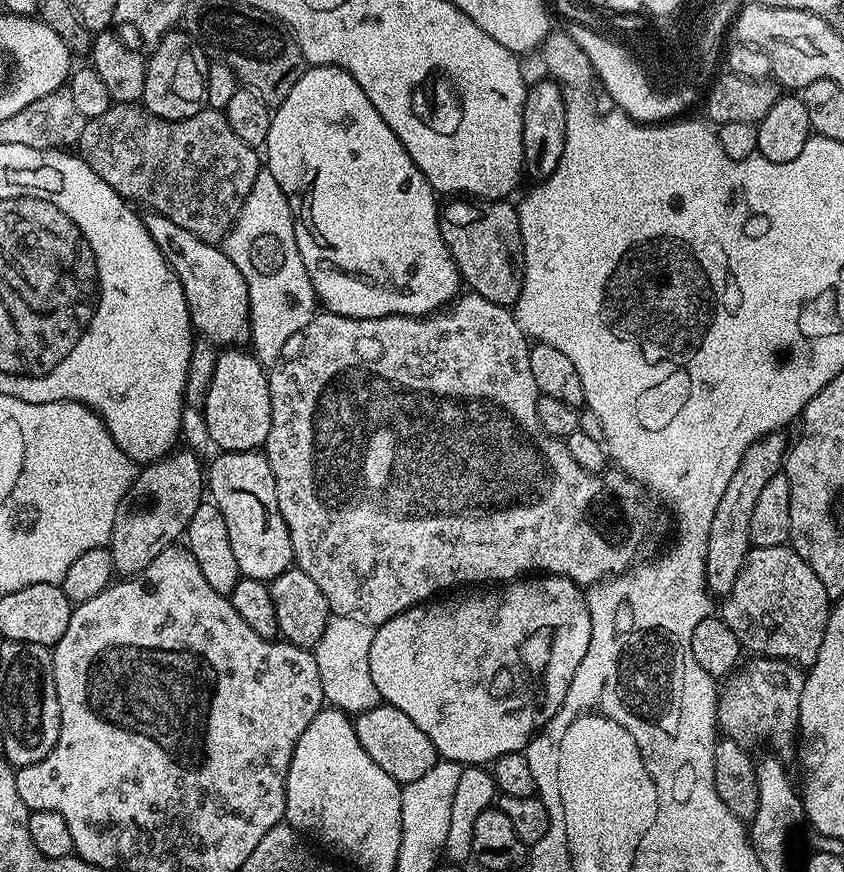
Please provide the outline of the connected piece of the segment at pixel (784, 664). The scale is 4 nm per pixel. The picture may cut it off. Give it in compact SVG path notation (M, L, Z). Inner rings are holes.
M752 658L746 664L733 671L719 689L716 701L719 731L745 746L768 743L775 755L788 758L798 744L805 673L790 660Z

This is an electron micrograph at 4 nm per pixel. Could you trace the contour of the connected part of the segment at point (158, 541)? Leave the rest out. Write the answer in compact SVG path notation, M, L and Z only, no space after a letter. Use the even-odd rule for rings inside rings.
M176 450L160 460L153 460L151 464L143 465L139 469L136 481L122 498L118 506L118 514L114 514L114 530L110 534L107 547L112 553L112 571L121 577L127 578L146 570L154 558L162 550L173 547L176 540L185 535L190 518L194 518L194 510L202 502L200 495L206 492L206 470L199 457L189 450Z

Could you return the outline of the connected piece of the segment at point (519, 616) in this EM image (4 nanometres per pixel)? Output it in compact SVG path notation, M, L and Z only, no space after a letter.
M532 574L527 578L505 583L503 587L496 586L493 588L496 588L493 592L484 592L488 590L472 590L469 591L472 592L469 596L452 596L456 594L448 594L443 598L433 598L427 601L427 603L415 604L410 610L406 610L394 618L390 618L390 622L379 625L374 631L374 642L370 642L370 678L374 678L374 686L378 686L378 694L380 695L381 701L390 706L394 706L398 710L402 710L402 714L406 714L406 718L410 718L410 722L414 722L414 726L418 726L418 730L422 730L422 734L426 734L426 738L430 738L430 742L434 742L437 753L439 753L443 759L456 760L459 764L465 766L488 766L502 754L524 752L525 749L527 749L533 736L535 736L541 728L546 726L546 722L550 718L554 718L554 714L562 706L562 702L566 698L566 690L570 690L570 682L574 678L574 670L578 670L582 658L586 658L586 650L590 646L590 638L592 637L592 623L590 622L590 610L588 609L588 598L585 589L581 587L581 585L575 584L570 578L566 578L565 576L550 576L547 574Z

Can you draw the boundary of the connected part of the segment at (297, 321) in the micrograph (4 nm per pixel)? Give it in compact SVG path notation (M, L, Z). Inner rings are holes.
M261 170L258 178L254 178L254 186L250 186L250 194L238 214L236 225L224 237L222 247L230 262L234 262L238 270L242 270L242 278L246 278L251 351L261 364L275 365L285 355L284 343L295 336L297 339L303 333L304 327L312 321L318 311L318 301L310 282L310 274L306 274L306 266L302 266L302 254L298 254L298 242L294 238L294 222L288 199L286 194L282 194L282 186L278 186L274 174Z

